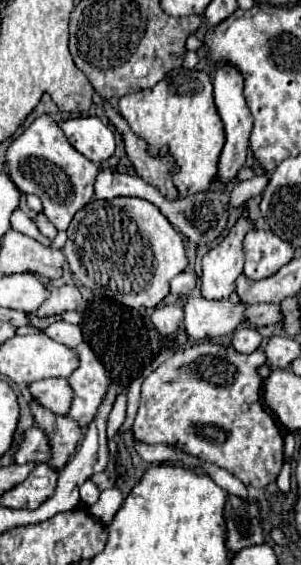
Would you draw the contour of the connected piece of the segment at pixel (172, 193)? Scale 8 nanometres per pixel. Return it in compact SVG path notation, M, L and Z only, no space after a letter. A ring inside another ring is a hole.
M104 103L104 109L106 109L106 115L108 119L114 123L114 127L122 133L124 137L124 145L126 145L126 153L136 169L136 173L146 181L150 183L152 187L156 187L166 199L178 199L178 191L176 187L172 185L172 167L174 167L174 161L170 157L152 157L148 155L148 145L136 137L128 123L122 119L122 115L110 105L110 103Z

